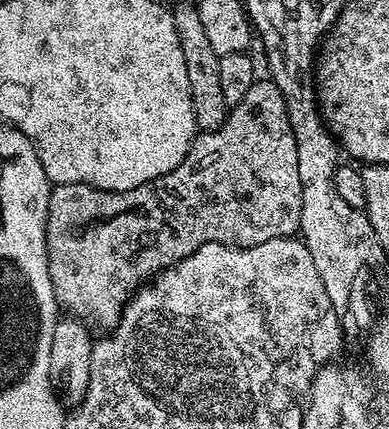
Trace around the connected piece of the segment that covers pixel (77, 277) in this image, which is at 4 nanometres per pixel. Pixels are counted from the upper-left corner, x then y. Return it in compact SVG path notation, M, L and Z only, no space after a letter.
M258 78L256 83L247 89L243 101L232 104L229 116L214 131L200 132L194 138L187 157L175 169L147 181L143 185L135 185L135 189L126 191L101 191L89 183L58 183L50 190L47 205L47 221L45 222L45 256L49 262L49 276L53 286L53 296L57 299L58 308L74 307L76 318L80 319L87 330L94 336L104 337L119 325L125 306L129 300L146 286L158 278L162 271L174 267L179 261L194 255L203 245L218 243L224 247L254 247L263 245L263 241L287 239L298 234L301 225L301 186L299 185L299 156L295 153L295 133L291 129L291 121L287 113L287 105L283 101L283 93L268 78Z

